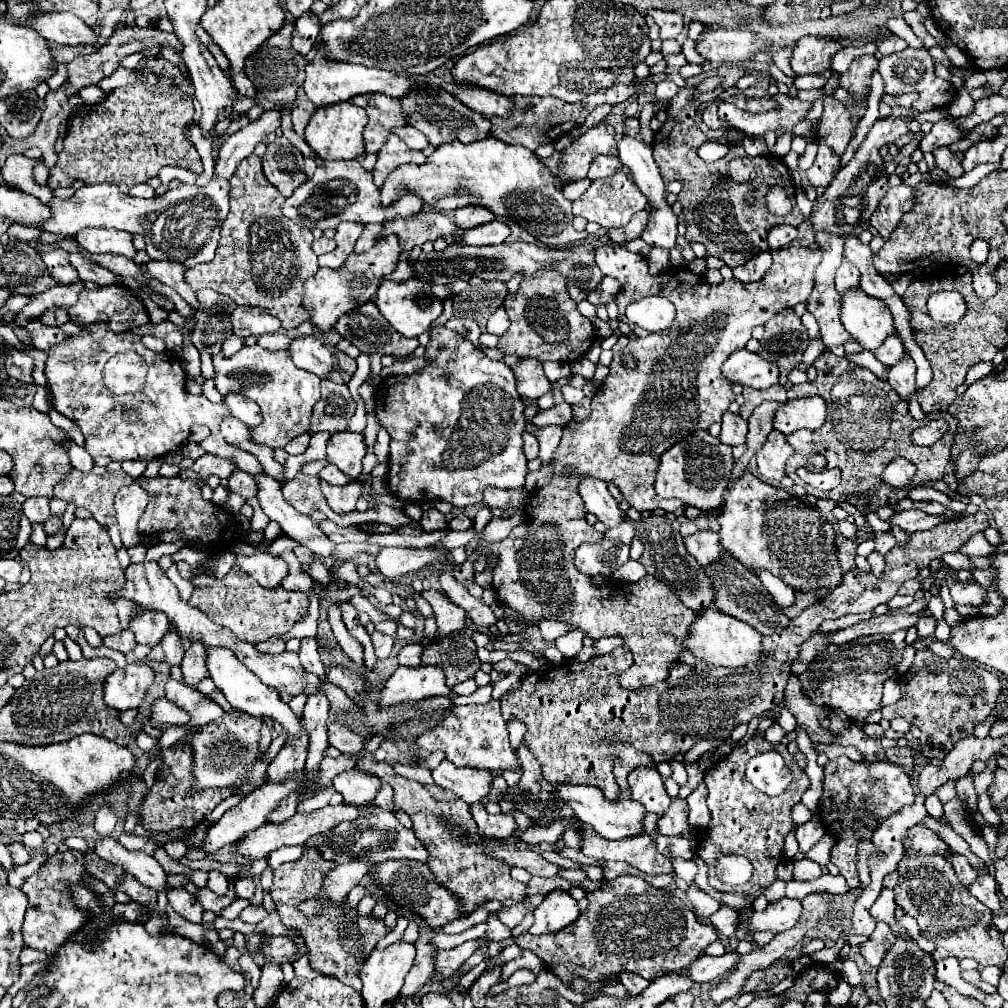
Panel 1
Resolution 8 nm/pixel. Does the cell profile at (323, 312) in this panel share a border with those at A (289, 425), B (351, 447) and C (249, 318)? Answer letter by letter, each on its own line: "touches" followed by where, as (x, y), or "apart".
A: apart
B: apart
C: apart

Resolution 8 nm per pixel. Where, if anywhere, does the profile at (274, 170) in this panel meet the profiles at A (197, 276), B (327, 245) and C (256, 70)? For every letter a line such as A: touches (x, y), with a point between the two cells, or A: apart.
A: touches (269, 181)
B: apart
C: touches (294, 145)

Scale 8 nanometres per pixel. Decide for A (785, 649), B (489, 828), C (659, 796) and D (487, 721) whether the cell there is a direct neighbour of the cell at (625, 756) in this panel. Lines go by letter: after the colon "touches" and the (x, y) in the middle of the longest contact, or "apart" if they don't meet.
A: touches (613, 771)
B: apart
C: touches (636, 768)
D: apart

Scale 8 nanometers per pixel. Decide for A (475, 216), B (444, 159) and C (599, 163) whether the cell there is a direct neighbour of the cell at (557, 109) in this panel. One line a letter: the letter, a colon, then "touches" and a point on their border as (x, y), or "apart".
A: apart
B: touches (511, 143)
C: apart

